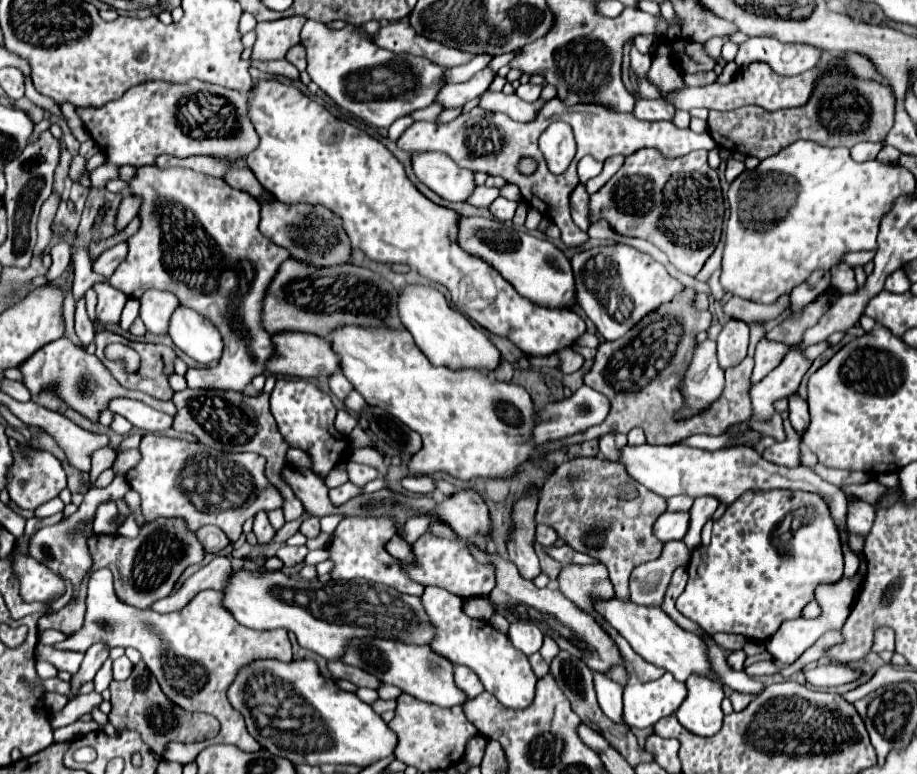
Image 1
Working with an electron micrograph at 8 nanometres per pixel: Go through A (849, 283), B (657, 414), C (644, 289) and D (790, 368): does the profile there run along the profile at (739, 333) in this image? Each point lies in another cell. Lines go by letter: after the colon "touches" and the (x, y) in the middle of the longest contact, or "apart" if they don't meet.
A: apart
B: touches (736, 364)
C: apart
D: apart

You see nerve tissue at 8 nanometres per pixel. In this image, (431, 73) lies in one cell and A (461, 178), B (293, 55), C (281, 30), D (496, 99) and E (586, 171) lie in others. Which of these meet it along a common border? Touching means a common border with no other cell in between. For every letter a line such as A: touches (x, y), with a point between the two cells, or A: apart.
A: apart
B: touches (305, 55)
C: touches (301, 31)
D: apart
E: apart

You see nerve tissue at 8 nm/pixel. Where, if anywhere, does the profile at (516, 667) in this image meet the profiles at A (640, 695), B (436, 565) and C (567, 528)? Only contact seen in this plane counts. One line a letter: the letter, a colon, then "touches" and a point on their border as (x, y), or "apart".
A: apart
B: touches (445, 590)
C: apart

